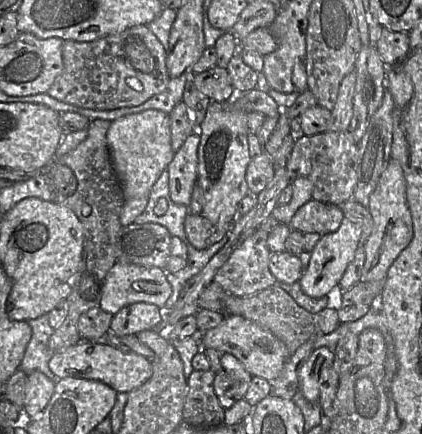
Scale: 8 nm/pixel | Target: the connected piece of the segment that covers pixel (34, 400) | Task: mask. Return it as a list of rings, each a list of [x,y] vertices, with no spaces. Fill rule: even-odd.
[[[40,371],[27,376],[24,409],[31,418],[39,418],[51,399],[56,383]]]

